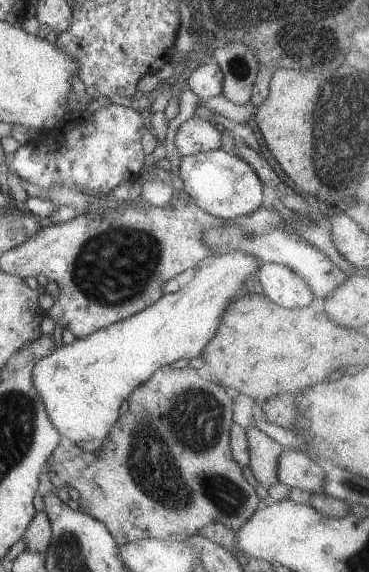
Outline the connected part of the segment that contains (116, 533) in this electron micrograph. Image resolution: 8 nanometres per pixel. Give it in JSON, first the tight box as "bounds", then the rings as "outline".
{"bounds":[46,365,263,546],"outline":[[[164,365],[157,369],[148,381],[141,383],[128,397],[129,408],[124,415],[113,425],[114,429],[110,431],[108,437],[103,439],[101,447],[92,452],[85,452],[77,444],[73,444],[66,436],[61,436],[58,447],[52,452],[46,463],[48,475],[54,485],[54,490],[77,489],[80,493],[79,509],[87,513],[90,517],[97,519],[104,524],[111,536],[115,539],[118,546],[132,543],[136,540],[145,540],[156,538],[159,540],[185,540],[188,536],[196,534],[202,526],[209,522],[218,522],[220,525],[226,525],[237,531],[262,505],[263,500],[256,494],[255,487],[250,485],[242,474],[242,466],[234,459],[231,452],[230,436],[233,424],[233,398],[231,391],[227,390],[222,384],[216,384],[205,380],[200,371],[190,367],[172,368],[171,365]]]}

